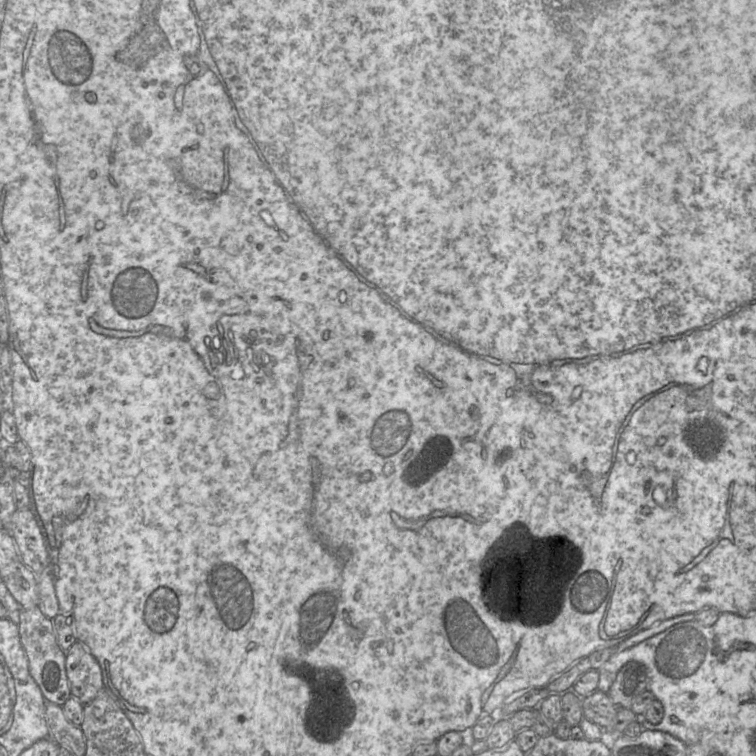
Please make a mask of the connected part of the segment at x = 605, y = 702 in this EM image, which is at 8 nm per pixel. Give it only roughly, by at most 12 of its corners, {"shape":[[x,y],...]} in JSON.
{"shape":[[599,690],[582,698],[584,718],[604,733],[613,729],[618,708]]}

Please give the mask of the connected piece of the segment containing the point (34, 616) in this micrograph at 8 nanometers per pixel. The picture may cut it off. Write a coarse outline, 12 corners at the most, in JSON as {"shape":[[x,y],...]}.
{"shape":[[39,606],[16,623],[29,672],[47,703],[72,696],[66,652]]}

